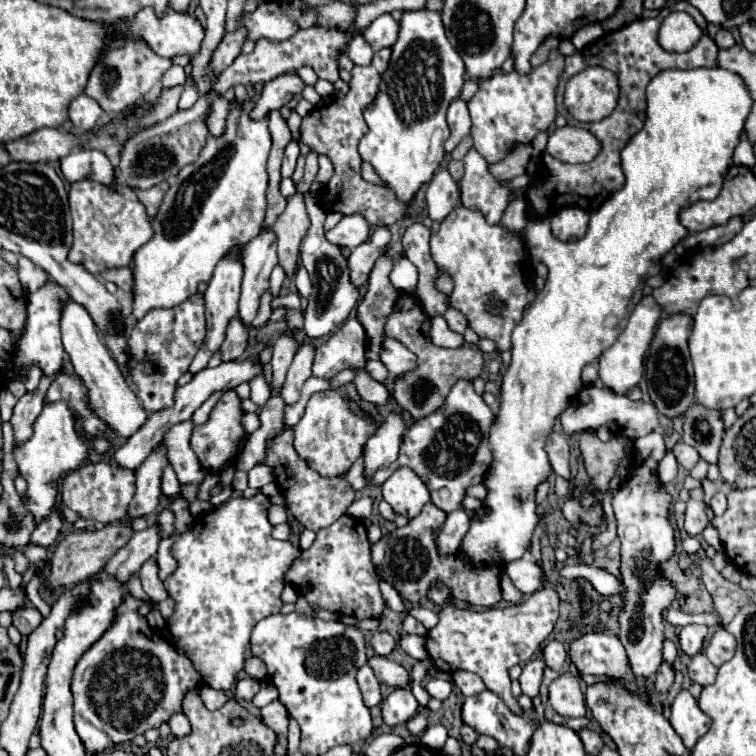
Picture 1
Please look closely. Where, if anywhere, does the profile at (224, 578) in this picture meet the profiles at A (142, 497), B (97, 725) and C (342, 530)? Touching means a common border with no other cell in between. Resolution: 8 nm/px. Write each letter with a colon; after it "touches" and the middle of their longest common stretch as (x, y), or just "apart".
A: apart
B: touches (192, 662)
C: touches (290, 567)

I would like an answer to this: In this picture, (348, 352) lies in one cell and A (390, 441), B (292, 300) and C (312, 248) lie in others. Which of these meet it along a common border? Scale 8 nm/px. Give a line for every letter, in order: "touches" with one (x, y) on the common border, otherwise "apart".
A: apart
B: apart
C: touches (341, 325)

